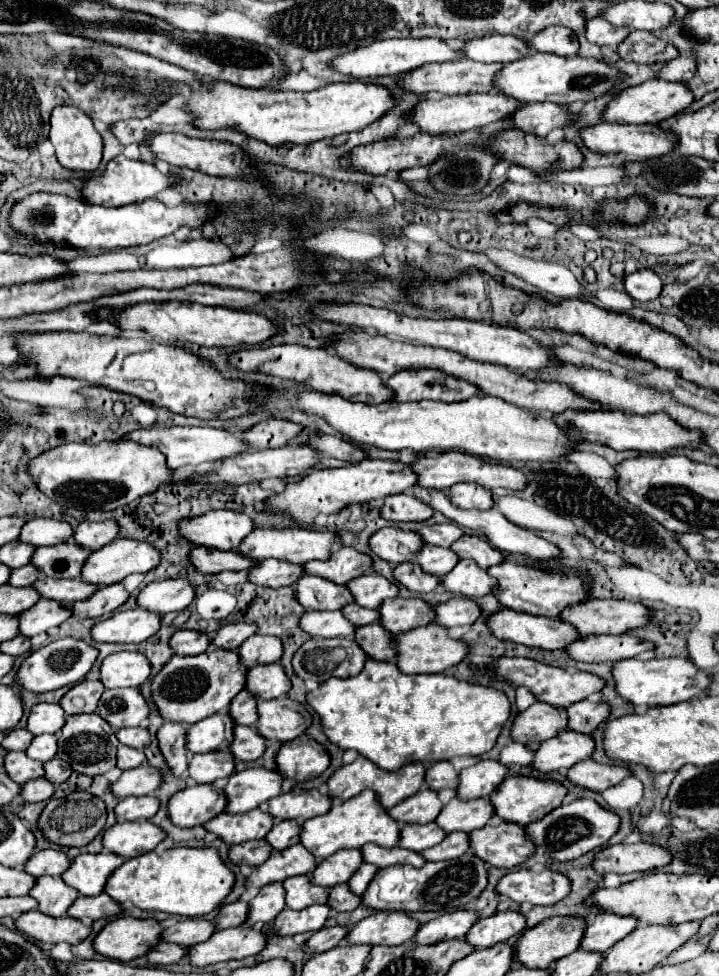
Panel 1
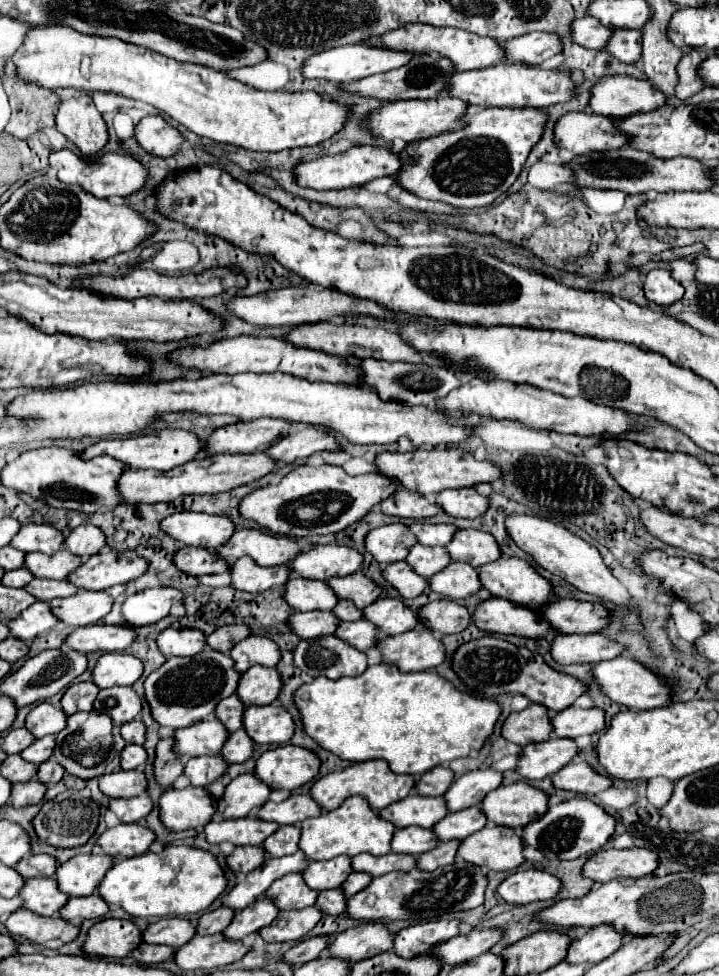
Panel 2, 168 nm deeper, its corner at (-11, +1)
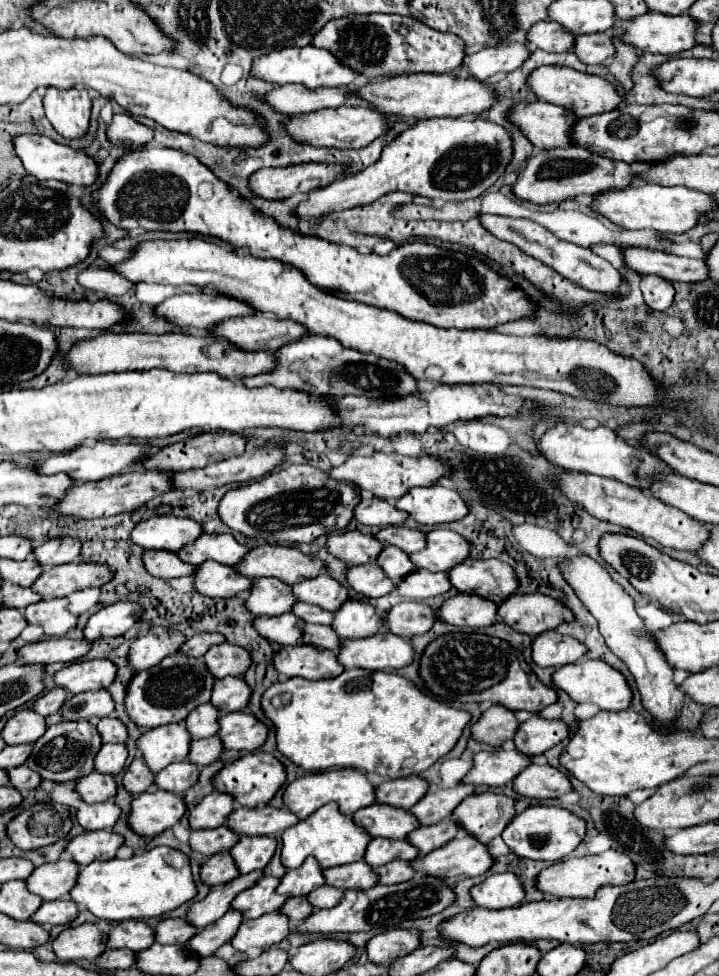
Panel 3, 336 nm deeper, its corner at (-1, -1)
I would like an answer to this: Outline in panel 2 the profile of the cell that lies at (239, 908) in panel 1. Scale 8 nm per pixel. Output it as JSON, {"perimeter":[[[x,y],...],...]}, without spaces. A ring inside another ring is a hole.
{"perimeter":[[[221,906],[213,912],[207,912],[197,920],[197,934],[207,936],[207,934],[223,932],[233,922],[233,918],[235,918],[235,910],[227,908],[227,906]]]}

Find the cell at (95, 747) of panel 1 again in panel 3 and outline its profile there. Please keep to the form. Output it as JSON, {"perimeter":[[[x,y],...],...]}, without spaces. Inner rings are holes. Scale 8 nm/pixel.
{"perimeter":[[[75,722],[73,730],[69,732],[59,732],[59,726],[63,728],[63,724],[55,724],[51,728],[47,728],[47,732],[33,742],[33,752],[27,758],[27,768],[31,768],[33,772],[37,772],[43,780],[51,780],[51,782],[67,782],[67,780],[77,780],[85,774],[93,772],[93,758],[97,754],[97,750],[101,748],[101,740],[97,738],[97,728],[91,722]]]}

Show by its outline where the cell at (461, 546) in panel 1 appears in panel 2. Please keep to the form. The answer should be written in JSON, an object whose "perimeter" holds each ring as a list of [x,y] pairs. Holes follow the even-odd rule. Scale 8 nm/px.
{"perimeter":[[[457,530],[455,540],[447,544],[449,556],[455,562],[467,562],[473,568],[481,568],[485,564],[495,562],[501,556],[501,548],[489,532],[481,530]]]}

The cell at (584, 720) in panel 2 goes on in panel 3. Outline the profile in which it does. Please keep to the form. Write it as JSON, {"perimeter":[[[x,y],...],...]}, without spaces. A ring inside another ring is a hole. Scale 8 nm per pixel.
{"perimeter":[[[533,716],[531,720],[519,724],[513,736],[513,744],[515,744],[515,750],[533,758],[557,746],[563,738],[567,738],[567,734],[569,734],[567,724],[559,720],[545,720],[545,718]]]}

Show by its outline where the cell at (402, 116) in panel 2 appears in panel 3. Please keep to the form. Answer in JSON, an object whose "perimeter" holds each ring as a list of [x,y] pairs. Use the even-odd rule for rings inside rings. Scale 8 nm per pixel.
{"perimeter":[[[339,106],[339,108],[323,108],[317,112],[301,114],[283,122],[285,132],[293,142],[309,144],[317,148],[363,148],[371,144],[375,138],[385,136],[389,124],[381,114],[373,114],[373,110],[365,110],[365,106]]]}

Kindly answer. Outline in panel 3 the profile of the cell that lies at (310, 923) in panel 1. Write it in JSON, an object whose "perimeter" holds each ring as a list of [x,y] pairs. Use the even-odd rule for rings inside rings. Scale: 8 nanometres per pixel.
{"perimeter":[[[265,914],[261,918],[255,918],[253,922],[245,920],[241,922],[237,934],[231,938],[231,946],[239,952],[247,952],[249,948],[269,948],[277,942],[281,942],[289,934],[289,920],[283,918],[283,914]]]}

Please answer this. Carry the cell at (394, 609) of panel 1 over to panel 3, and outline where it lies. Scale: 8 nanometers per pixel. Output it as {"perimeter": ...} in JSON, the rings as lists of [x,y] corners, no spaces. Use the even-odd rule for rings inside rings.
{"perimeter":[[[349,600],[333,614],[333,630],[339,638],[367,638],[381,630],[381,616],[367,602]]]}

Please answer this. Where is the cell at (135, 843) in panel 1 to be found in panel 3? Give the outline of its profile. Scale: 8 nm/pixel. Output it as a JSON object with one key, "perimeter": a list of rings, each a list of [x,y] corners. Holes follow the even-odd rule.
{"perimeter":[[[95,830],[95,832],[83,832],[69,840],[65,846],[65,852],[75,860],[79,866],[87,866],[95,860],[111,860],[115,858],[117,848],[123,844],[123,838],[119,834],[113,834],[111,830]]]}

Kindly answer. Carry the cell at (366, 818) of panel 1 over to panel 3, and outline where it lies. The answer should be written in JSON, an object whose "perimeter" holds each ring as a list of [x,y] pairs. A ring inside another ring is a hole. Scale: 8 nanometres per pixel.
{"perimeter":[[[325,804],[321,810],[315,810],[309,818],[299,820],[295,826],[287,828],[283,832],[283,844],[281,844],[281,864],[285,868],[299,868],[307,856],[313,856],[321,868],[331,866],[343,866],[361,860],[361,854],[365,854],[365,842],[369,840],[369,834],[361,834],[349,822],[351,816],[345,816],[337,810],[337,804]]]}

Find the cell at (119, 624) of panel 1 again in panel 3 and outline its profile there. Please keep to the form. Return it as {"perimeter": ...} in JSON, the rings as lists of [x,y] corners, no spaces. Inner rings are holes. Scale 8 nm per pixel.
{"perimeter":[[[45,638],[17,650],[17,660],[27,666],[47,666],[53,662],[71,664],[87,654],[91,642],[69,638]]]}

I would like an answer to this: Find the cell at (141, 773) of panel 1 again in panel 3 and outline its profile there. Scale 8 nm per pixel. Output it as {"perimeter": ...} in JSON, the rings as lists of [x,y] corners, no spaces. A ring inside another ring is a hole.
{"perimeter":[[[91,772],[89,776],[75,780],[75,790],[87,804],[107,802],[115,796],[115,780],[113,780],[113,776],[103,776],[103,774]]]}

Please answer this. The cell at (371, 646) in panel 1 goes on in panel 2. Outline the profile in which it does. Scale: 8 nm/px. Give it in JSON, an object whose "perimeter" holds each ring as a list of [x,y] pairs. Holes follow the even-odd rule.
{"perimeter":[[[369,620],[343,622],[343,624],[339,624],[339,628],[337,628],[335,634],[341,640],[345,640],[347,644],[351,644],[353,648],[361,650],[361,652],[367,652],[369,648],[375,648],[375,644],[379,642],[379,630]]]}

